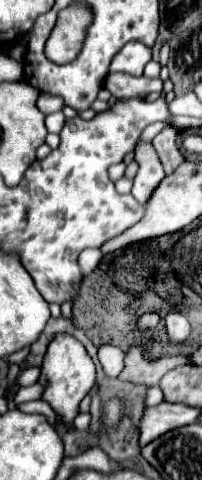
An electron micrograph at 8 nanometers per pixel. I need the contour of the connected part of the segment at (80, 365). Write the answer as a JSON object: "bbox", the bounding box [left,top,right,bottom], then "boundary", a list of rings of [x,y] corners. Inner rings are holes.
{"bbox":[38,334,96,432],"boundary":[[[58,334],[48,346],[38,382],[44,386],[42,400],[48,402],[54,408],[54,412],[60,416],[64,430],[68,430],[68,432],[74,430],[74,418],[80,412],[80,402],[94,388],[94,378],[96,378],[94,362],[86,354],[84,346],[70,334]]]}

